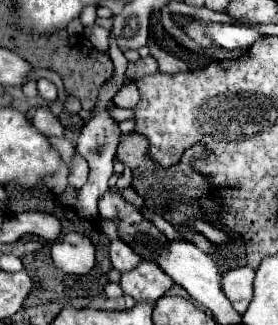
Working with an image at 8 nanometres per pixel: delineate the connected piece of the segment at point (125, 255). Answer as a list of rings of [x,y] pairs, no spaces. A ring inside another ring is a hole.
[[[119,239],[111,241],[109,257],[111,257],[113,267],[119,269],[119,271],[129,271],[129,269],[133,269],[141,261],[141,257],[137,253],[133,253],[133,249],[129,245],[121,243]]]

